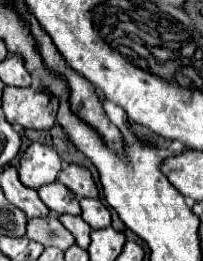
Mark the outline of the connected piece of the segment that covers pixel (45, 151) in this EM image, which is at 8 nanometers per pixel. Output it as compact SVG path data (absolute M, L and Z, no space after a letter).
M34 142L22 154L22 160L18 166L18 176L24 186L36 190L44 184L56 182L60 170L62 170L62 162L60 162L58 152L50 146Z

